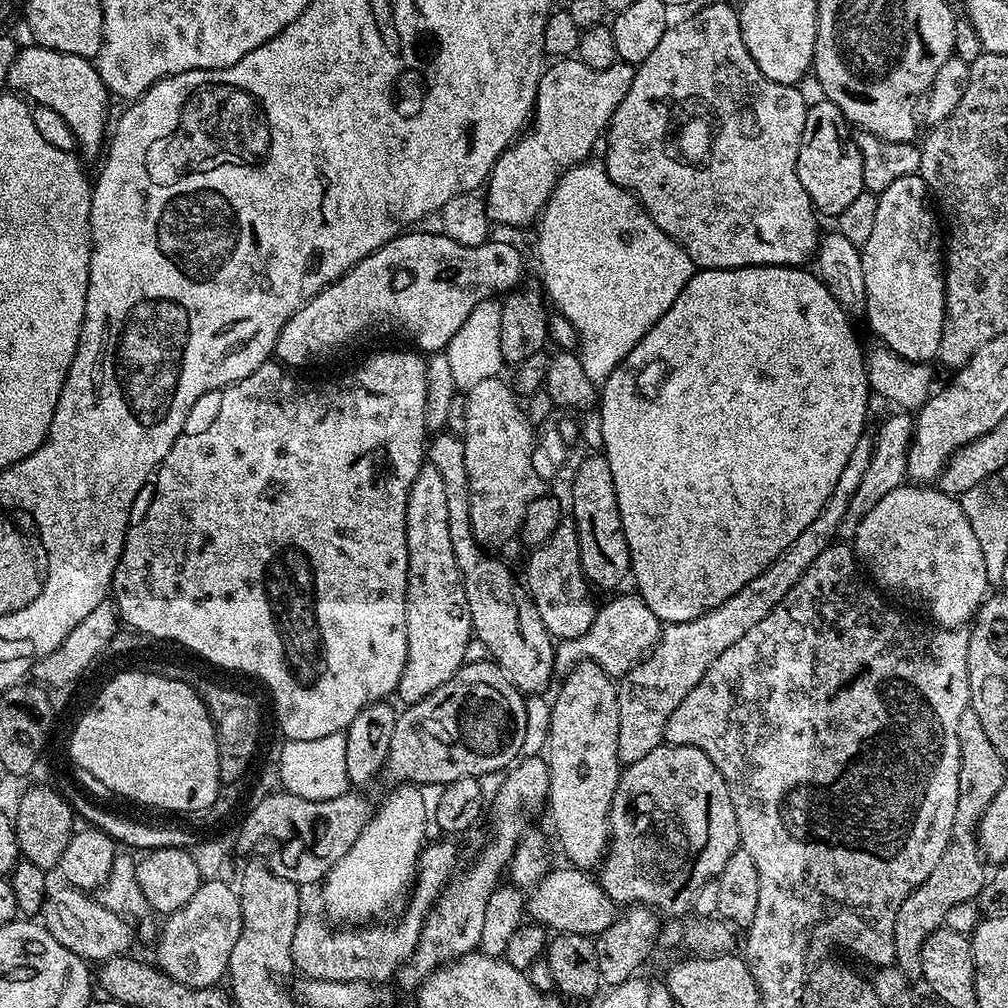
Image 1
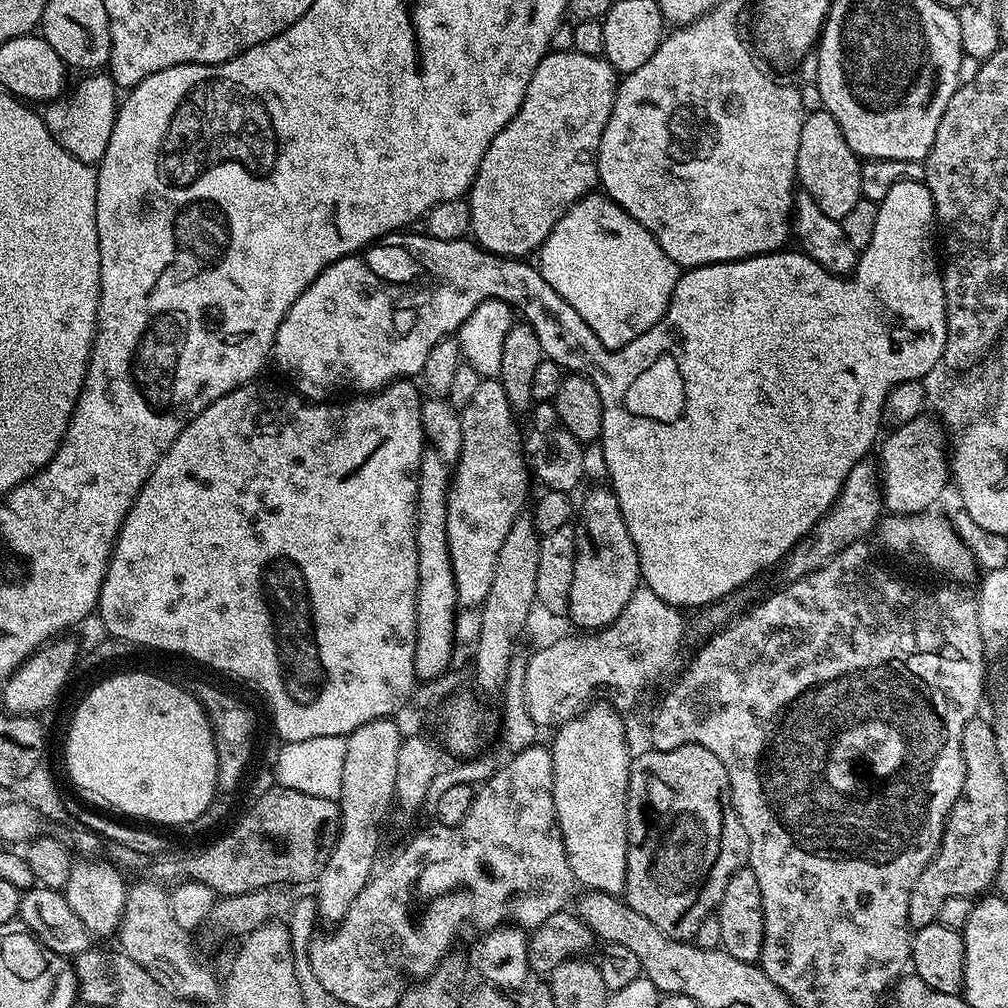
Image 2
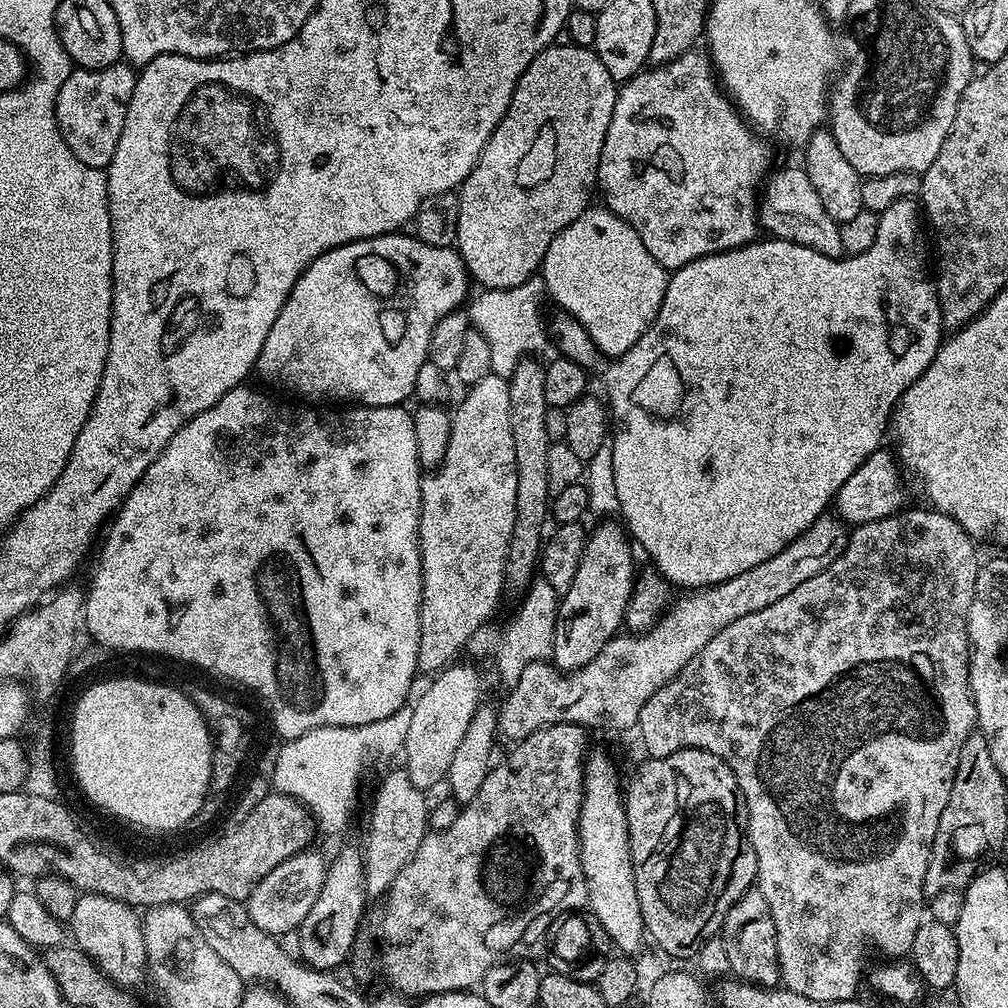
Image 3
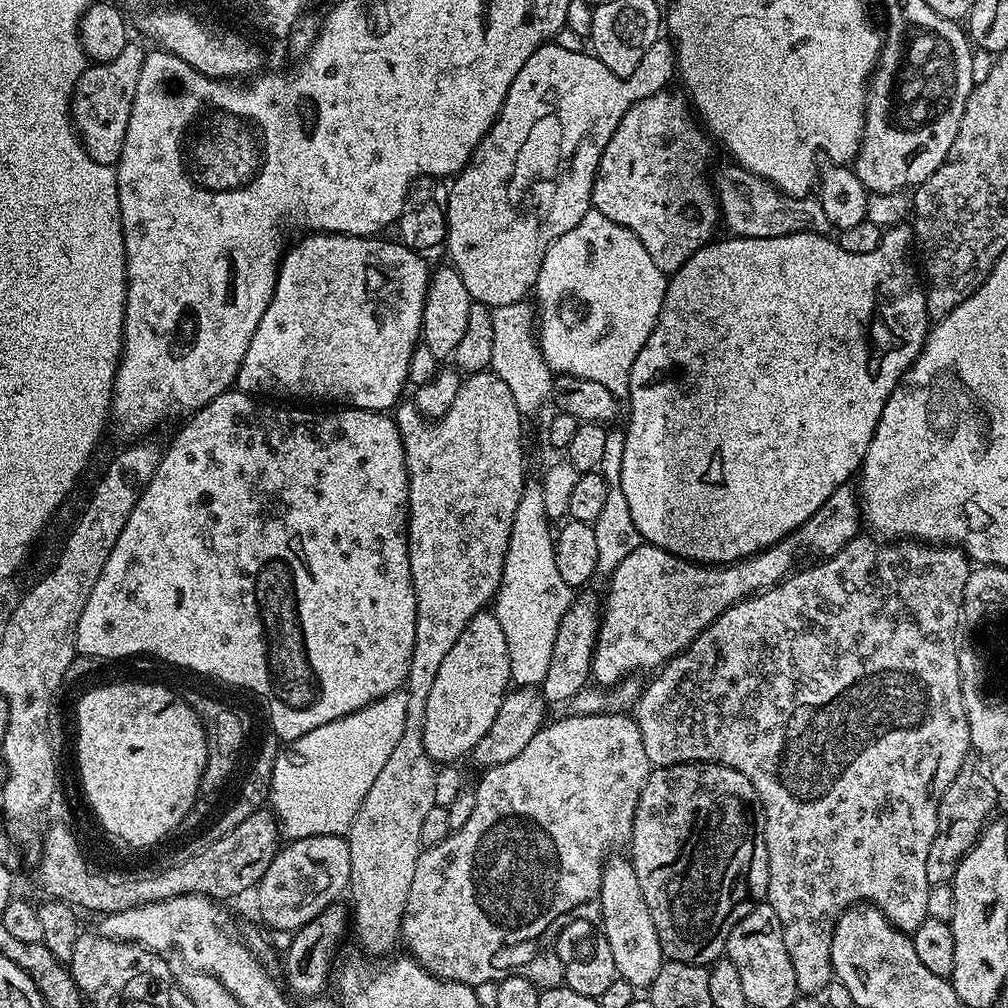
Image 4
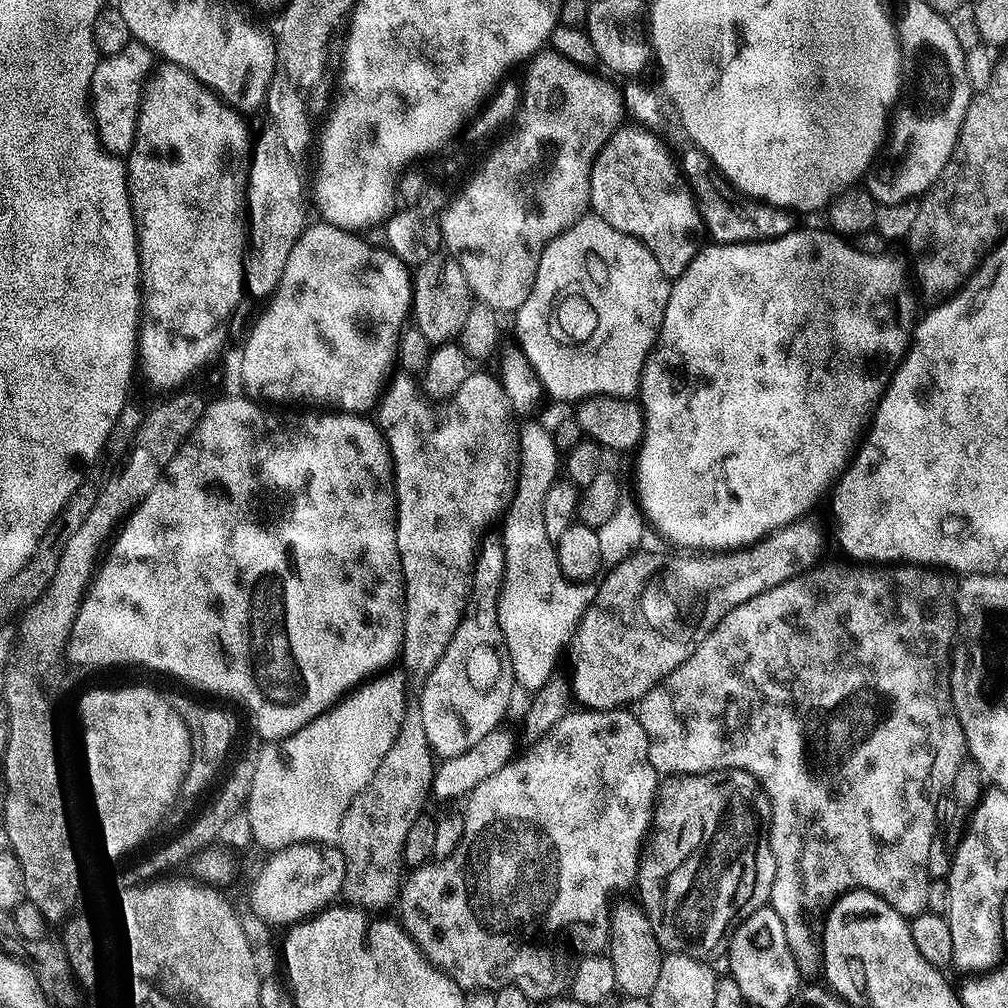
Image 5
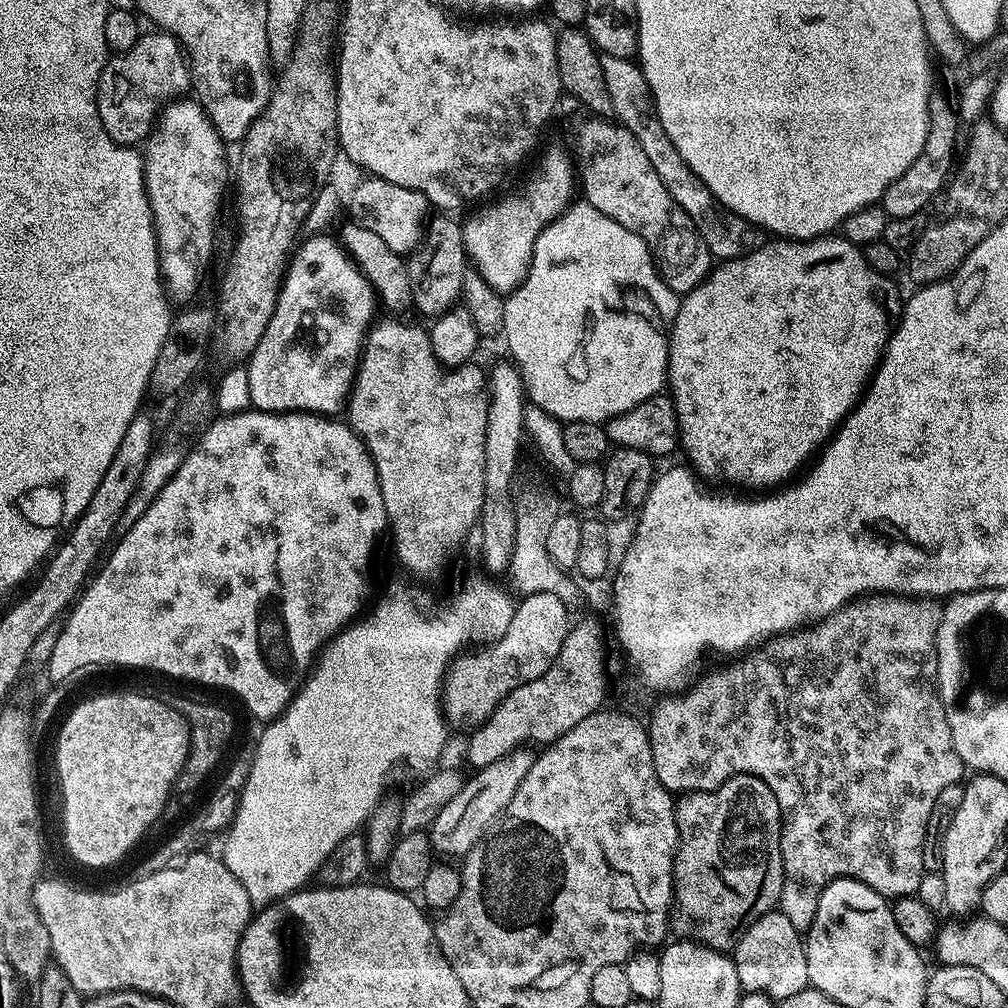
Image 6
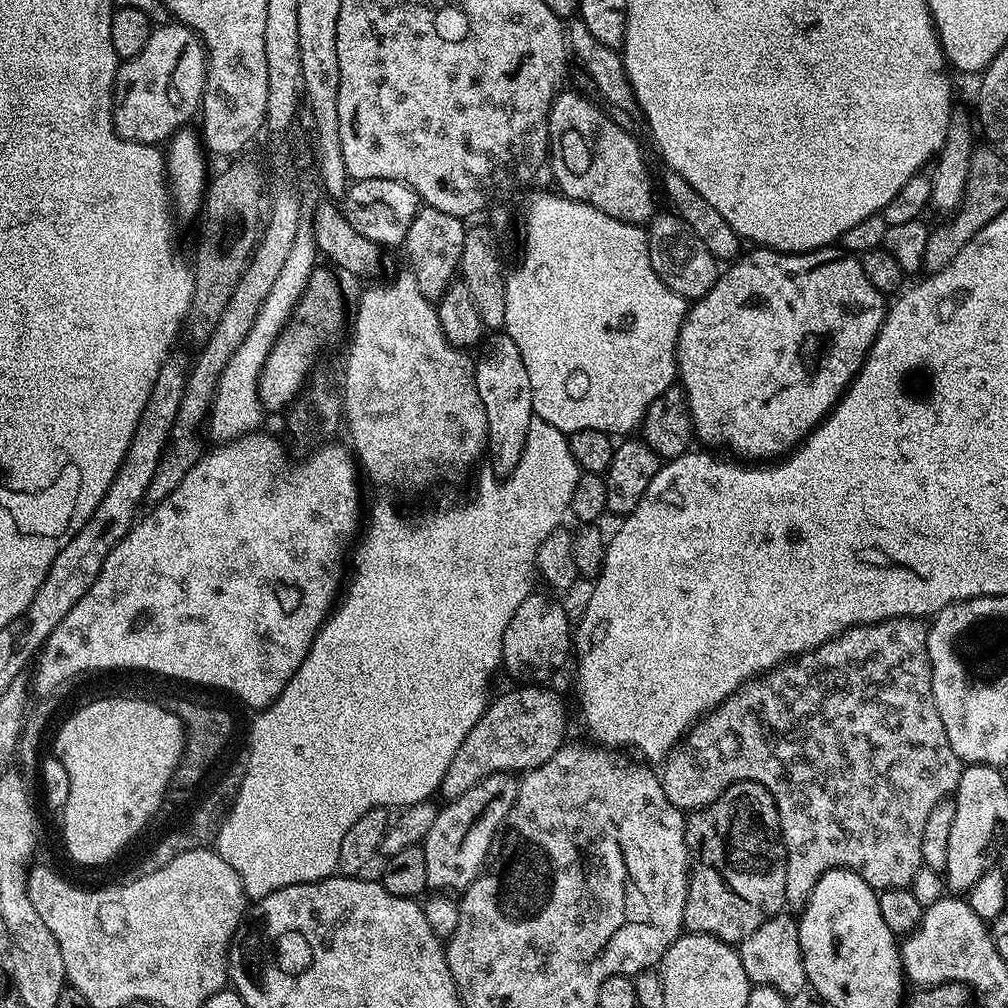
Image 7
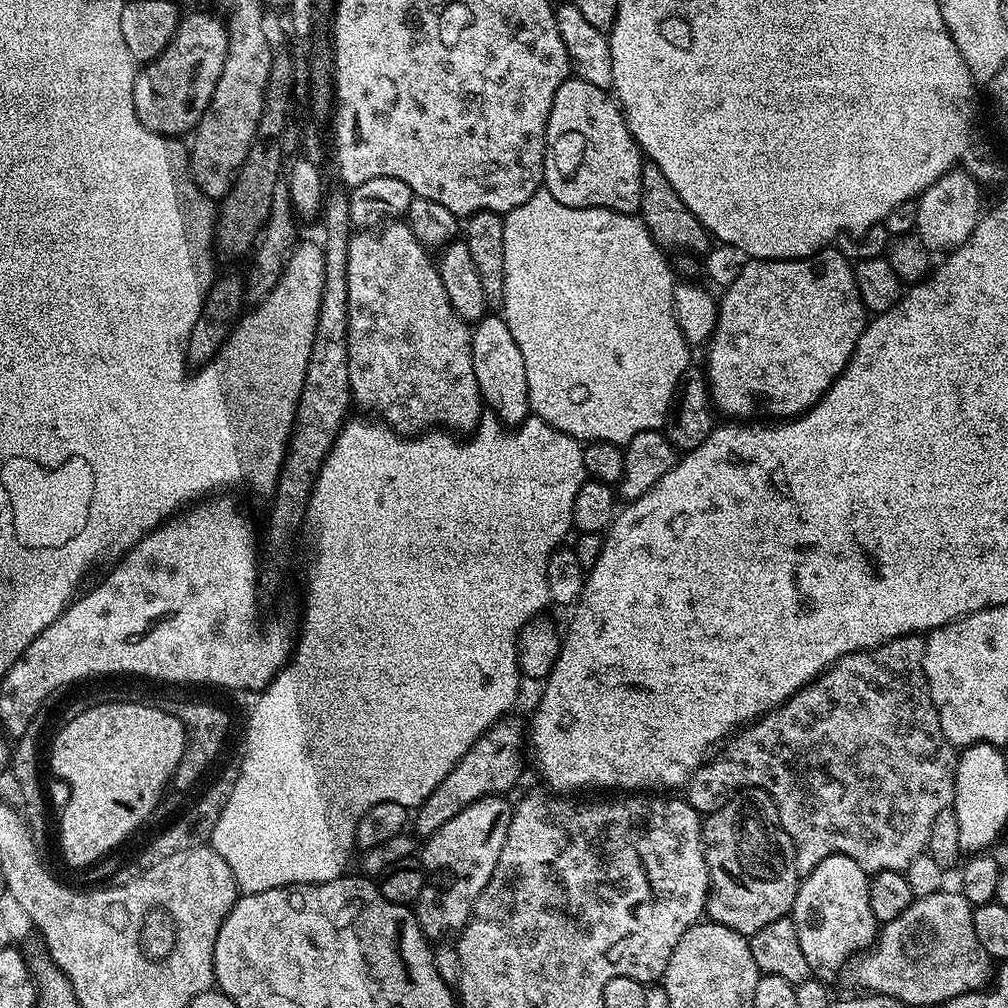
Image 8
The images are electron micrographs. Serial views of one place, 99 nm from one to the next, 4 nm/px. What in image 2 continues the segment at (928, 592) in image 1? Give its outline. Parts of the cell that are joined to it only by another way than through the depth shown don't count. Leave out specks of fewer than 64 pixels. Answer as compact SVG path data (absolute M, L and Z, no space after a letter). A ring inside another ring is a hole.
M935 511L919 512L913 516L885 515L878 525L880 532L880 544L888 552L897 552L900 556L917 556L924 564L945 572L948 577L956 582L968 580L972 571L977 571L978 565L972 558L972 551L964 544L964 539L959 531L948 520L935 516Z

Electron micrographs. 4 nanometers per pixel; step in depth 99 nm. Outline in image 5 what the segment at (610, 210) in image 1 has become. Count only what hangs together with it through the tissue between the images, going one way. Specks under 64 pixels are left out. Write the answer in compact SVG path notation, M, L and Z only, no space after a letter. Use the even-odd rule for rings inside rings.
M585 214L562 234L555 236L542 250L534 286L530 290L530 294L526 294L526 302L522 302L522 306L514 313L517 340L515 343L538 374L540 384L549 397L552 395L556 400L572 400L571 402L587 400L589 396L635 397L640 391L640 379L646 358L649 352L656 347L656 339L660 333L662 318L666 314L666 302L670 298L671 289L669 277L665 276L662 266L658 266L654 254L650 254L650 250L641 240L635 240L622 230L614 230L614 226L610 226L610 222L606 222L601 216Z

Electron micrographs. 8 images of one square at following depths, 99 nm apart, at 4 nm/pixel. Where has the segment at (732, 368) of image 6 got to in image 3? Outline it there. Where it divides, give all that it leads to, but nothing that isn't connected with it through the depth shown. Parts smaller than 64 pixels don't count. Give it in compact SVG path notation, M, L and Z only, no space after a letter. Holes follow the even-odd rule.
M909 198L894 202L894 206L890 206L884 212L879 213L879 217L878 238L874 238L874 246L870 246L870 250L866 250L857 256L845 255L843 258L837 258L818 254L818 250L810 250L810 246L796 244L793 240L763 238L764 240L757 239L755 242L744 244L740 248L731 248L728 252L711 252L709 256L703 256L686 266L675 269L669 275L666 294L662 298L662 306L658 310L654 322L646 330L646 334L642 334L642 338L638 338L638 342L634 342L634 346L630 346L630 350L626 350L620 356L615 357L609 363L612 365L605 370L604 384L608 387L606 404L610 409L610 441L613 444L614 481L619 504L618 512L619 515L624 515L622 523L629 537L639 547L641 544L648 551L649 558L656 563L653 564L655 571L659 572L669 585L676 587L677 584L678 587L684 588L680 590L711 588L713 584L721 584L730 578L738 578L738 574L743 574L746 570L751 570L753 566L758 566L758 562L766 562L766 558L774 558L774 554L778 554L787 544L794 542L794 538L801 536L818 517L825 515L827 508L824 507L827 504L829 507L835 501L842 482L846 482L846 478L850 478L850 474L854 474L854 470L858 470L858 466L862 466L862 462L866 462L866 458L870 458L870 454L877 452L883 445L880 443L883 442L884 436L886 440L892 410L896 407L901 394L927 370L930 362L934 362L936 352L942 343L942 335L940 336L942 321L940 319L940 300L936 296L936 285L930 275L930 264L924 261L924 240L920 237L920 224L922 228L921 209L915 199Z

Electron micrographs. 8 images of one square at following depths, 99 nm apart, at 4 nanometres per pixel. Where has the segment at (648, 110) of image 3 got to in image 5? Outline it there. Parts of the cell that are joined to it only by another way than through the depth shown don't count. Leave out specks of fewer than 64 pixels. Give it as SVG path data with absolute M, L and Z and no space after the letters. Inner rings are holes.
M621 126L596 156L590 178L590 208L595 215L610 222L614 230L622 230L635 240L641 240L650 250L650 254L654 254L665 276L675 278L684 272L689 262L696 257L702 242L702 234L698 229L696 201L690 198L690 189L687 183L682 182L682 173L679 167L674 166L673 157L671 160L664 153L663 146L656 144L655 138L652 137L655 135L650 134L649 129L643 126L628 127Z

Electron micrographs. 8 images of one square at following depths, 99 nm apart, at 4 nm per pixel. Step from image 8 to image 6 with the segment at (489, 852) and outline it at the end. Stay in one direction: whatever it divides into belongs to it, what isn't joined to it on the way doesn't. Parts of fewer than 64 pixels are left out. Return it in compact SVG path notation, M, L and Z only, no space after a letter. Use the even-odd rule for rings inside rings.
M521 746L510 750L510 754L502 754L498 762L490 762L490 766L475 769L472 777L465 779L460 785L458 794L442 806L438 818L434 818L430 829L431 847L444 858L462 858L474 847L480 837L492 827L494 821L503 812L504 807L514 798L518 786L522 786L522 778L530 774L530 766L534 766L537 753L531 747Z

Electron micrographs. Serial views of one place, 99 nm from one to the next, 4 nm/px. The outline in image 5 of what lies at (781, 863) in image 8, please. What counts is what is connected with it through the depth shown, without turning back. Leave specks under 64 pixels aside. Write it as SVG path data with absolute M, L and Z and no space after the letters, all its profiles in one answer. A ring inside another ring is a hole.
M737 768L704 770L691 776L670 776L659 785L654 809L654 831L650 836L650 847L643 855L640 864L638 889L640 888L641 901L639 900L639 903L642 905L644 914L648 917L650 926L654 930L654 938L658 938L661 949L665 953L681 952L697 958L712 958L708 956L714 955L719 948L721 951L722 945L729 939L734 925L741 924L751 912L765 907L769 903L770 890L774 886L774 870L776 869L776 855L772 853L771 834L772 801L769 800L764 788L749 772L743 772Z

